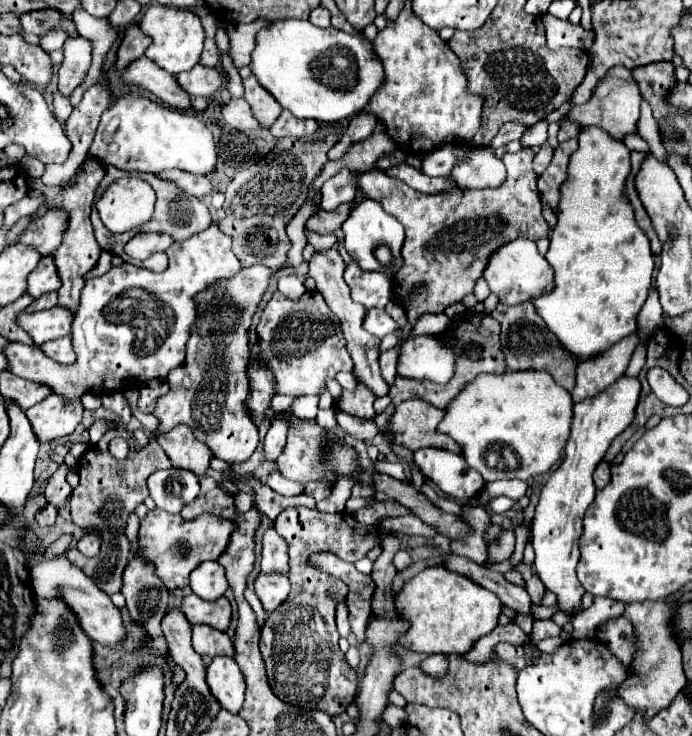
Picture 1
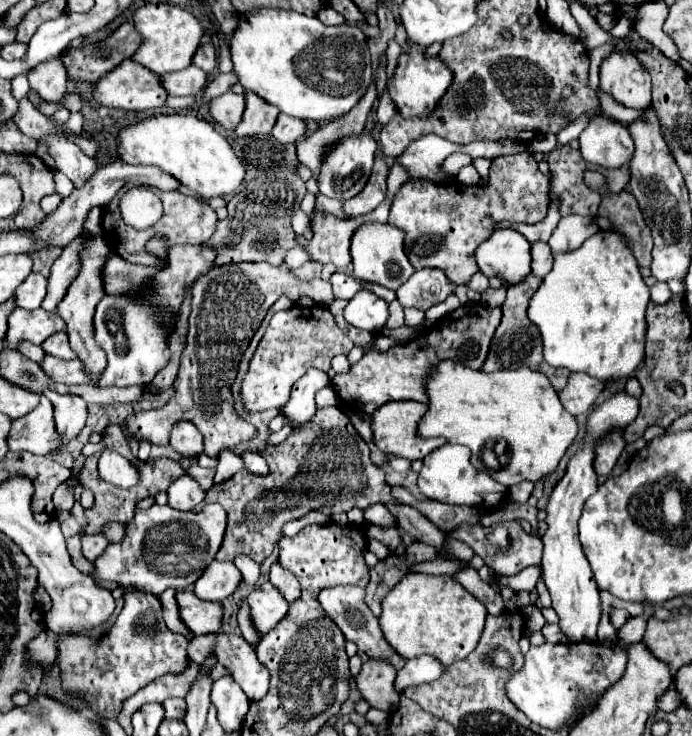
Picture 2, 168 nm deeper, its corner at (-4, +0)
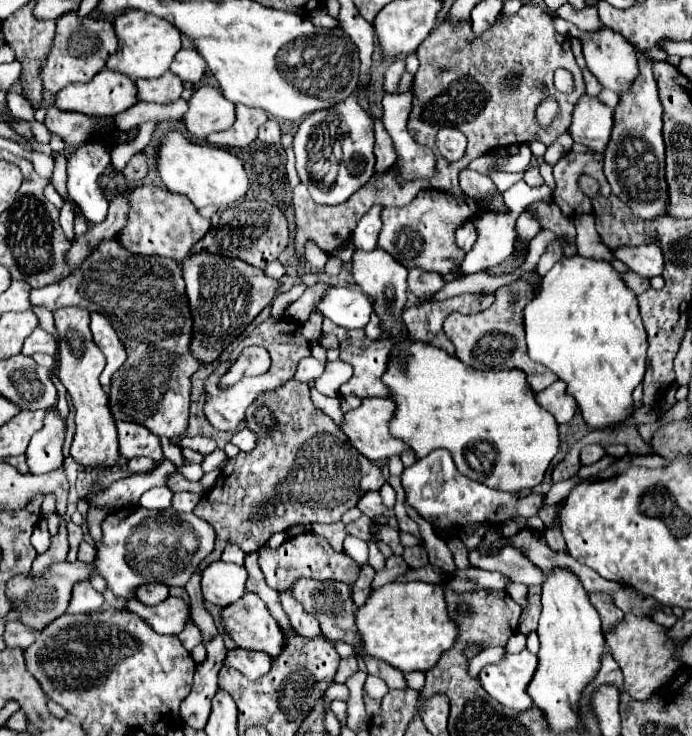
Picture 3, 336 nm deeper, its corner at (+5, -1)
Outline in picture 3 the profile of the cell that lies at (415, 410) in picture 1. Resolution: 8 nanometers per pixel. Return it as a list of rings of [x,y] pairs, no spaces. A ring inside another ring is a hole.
[[[363,398],[361,406],[349,414],[345,414],[345,422],[343,422],[343,432],[347,434],[349,442],[369,460],[379,462],[379,460],[387,460],[391,456],[401,456],[403,452],[411,450],[407,444],[403,444],[399,438],[393,438],[389,434],[389,422],[395,416],[395,402],[391,402],[389,398]]]

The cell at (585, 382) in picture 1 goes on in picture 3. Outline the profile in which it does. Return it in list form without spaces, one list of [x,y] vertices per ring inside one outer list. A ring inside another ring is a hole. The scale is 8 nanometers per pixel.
[[[557,380],[543,392],[537,392],[537,402],[545,410],[549,410],[559,424],[569,422],[573,418],[573,414],[577,412],[577,400],[571,398],[563,380]]]

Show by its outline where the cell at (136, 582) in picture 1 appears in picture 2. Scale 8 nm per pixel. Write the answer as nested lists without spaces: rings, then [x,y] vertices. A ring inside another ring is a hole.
[[[128,591],[124,593],[124,609],[116,617],[112,629],[102,637],[102,639],[92,639],[86,635],[58,635],[58,665],[60,665],[60,677],[62,677],[62,689],[70,693],[72,697],[82,697],[88,707],[104,719],[116,719],[122,703],[132,697],[138,689],[146,687],[154,679],[160,679],[164,675],[178,675],[186,669],[188,665],[188,653],[186,645],[188,639],[182,635],[176,635],[168,631],[164,619],[162,619],[162,605],[156,595],[150,593],[138,593],[138,591]]]

